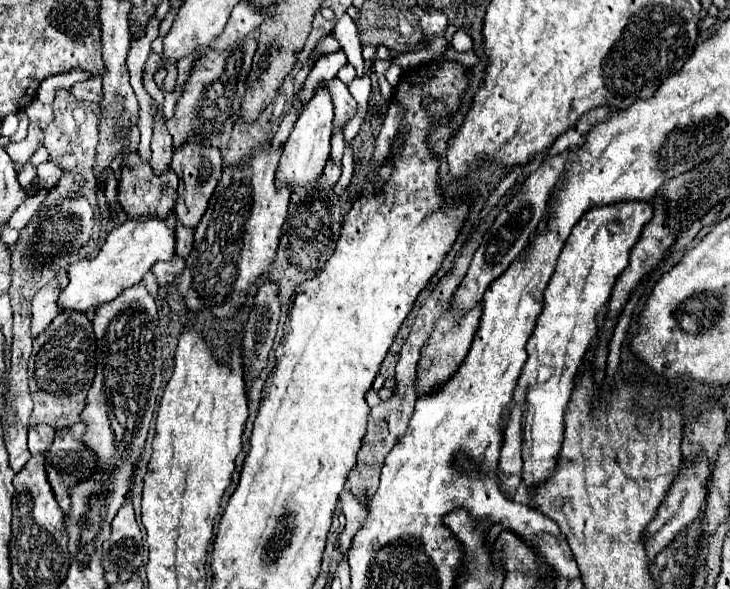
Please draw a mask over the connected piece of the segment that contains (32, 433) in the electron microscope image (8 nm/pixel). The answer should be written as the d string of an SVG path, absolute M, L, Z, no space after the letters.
M40 424L40 426L34 426L28 430L28 448L32 454L46 452L52 442L54 442L54 428Z

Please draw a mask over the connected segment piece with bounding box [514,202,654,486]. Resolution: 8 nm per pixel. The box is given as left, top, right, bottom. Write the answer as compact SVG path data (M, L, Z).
M620 202L596 206L572 228L556 272L544 290L544 312L528 342L528 360L518 378L514 400L522 400L522 460L524 482L536 486L554 468L564 436L564 410L574 390L576 372L582 366L590 342L596 338L596 316L604 310L616 276L628 266L628 254L638 242L644 224L652 218L652 202Z

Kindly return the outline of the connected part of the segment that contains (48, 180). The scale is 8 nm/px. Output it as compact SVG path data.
M44 162L44 164L36 166L36 178L34 178L34 184L36 184L38 190L56 186L58 178L60 178L60 168L54 166L52 162Z

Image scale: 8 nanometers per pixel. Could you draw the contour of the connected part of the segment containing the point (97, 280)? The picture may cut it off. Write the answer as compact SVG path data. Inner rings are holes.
M170 214L166 220L158 220L154 216L142 220L126 220L124 224L116 226L102 250L92 260L78 260L70 266L68 276L70 284L58 296L60 310L74 310L74 312L88 312L90 308L96 310L106 302L118 298L126 288L132 288L142 282L144 274L150 266L158 260L170 260L174 254L174 226L176 216Z

